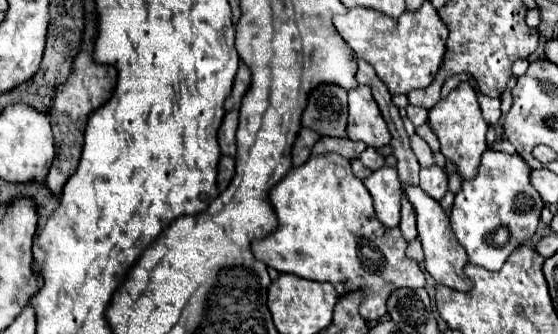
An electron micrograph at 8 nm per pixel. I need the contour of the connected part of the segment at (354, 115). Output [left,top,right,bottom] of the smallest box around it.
[347,84,391,148]

